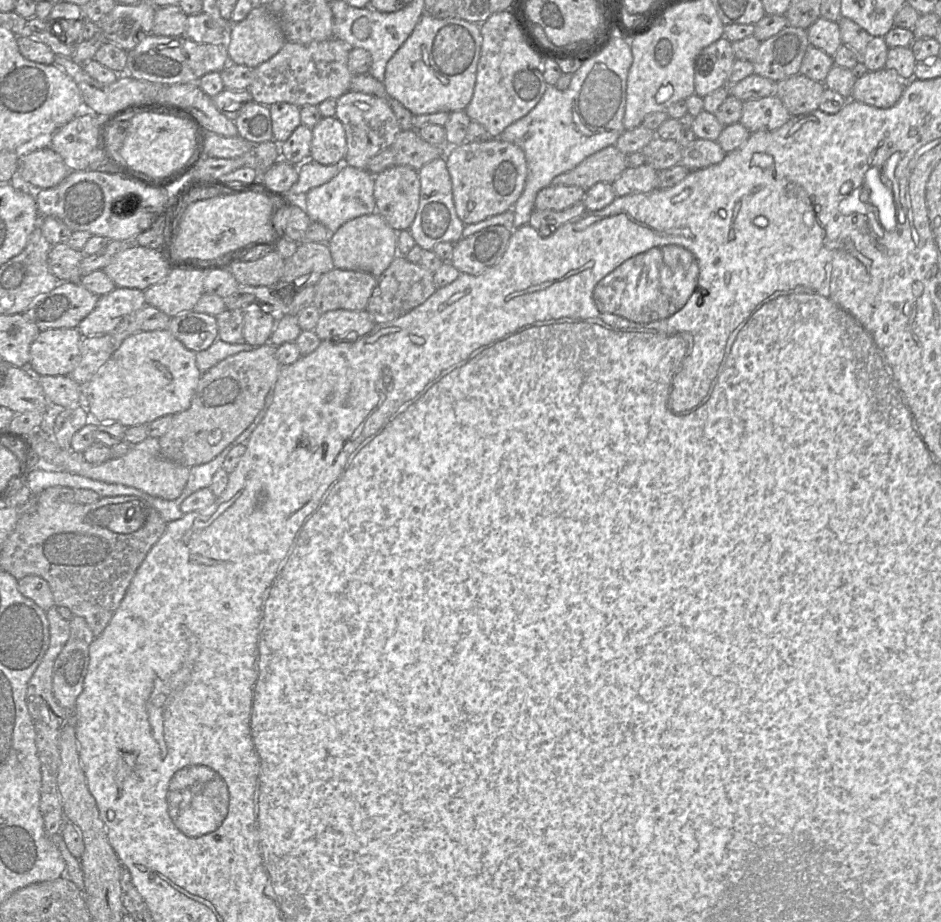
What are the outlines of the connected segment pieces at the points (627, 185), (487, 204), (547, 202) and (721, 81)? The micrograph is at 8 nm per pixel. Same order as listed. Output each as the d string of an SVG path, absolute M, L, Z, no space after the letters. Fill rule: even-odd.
M648 165L627 168L611 183L616 197L659 189L658 171Z
M498 138L463 142L449 147L445 160L452 182L455 211L464 225L512 210L523 192L527 175L526 159L522 149L513 143Z
M551 186L540 190L534 201L534 209L563 211L582 201L585 191L578 186Z
M725 37L705 47L696 59L695 94L703 98L726 86L735 60L731 42Z

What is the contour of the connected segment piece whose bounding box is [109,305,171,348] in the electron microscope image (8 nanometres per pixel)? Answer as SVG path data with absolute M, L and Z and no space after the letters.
M146 305L124 317L109 335L112 337L117 348L124 339L135 333L168 330L170 321L171 317L164 312L153 306Z

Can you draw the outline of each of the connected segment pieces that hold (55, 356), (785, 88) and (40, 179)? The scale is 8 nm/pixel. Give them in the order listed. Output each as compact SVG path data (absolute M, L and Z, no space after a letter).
M77 328L42 330L30 347L29 371L35 376L69 375L80 361L82 340Z
M802 74L777 82L776 96L792 116L799 116L819 108L825 85Z
M43 148L21 155L18 172L30 187L41 190L58 185L71 170L58 153Z

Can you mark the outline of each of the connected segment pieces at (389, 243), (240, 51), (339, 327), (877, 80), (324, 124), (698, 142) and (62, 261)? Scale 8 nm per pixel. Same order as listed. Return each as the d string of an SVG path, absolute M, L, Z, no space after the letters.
M377 212L345 222L328 241L335 268L356 270L379 277L398 255L396 232Z
M259 6L254 7L245 19L231 25L226 48L230 63L256 68L276 55L286 42L277 18L267 6Z
M337 309L321 314L314 331L321 340L354 339L368 334L376 325L366 310Z
M886 68L868 71L856 78L851 99L877 108L889 108L900 99L907 82Z
M322 117L312 128L310 158L323 165L344 164L346 135L335 117Z
M695 139L688 146L681 149L679 165L688 170L699 170L721 162L726 152L717 141L707 139Z
M59 243L52 246L49 252L49 269L60 282L79 282L80 262L83 256L82 251L74 250L66 243Z

